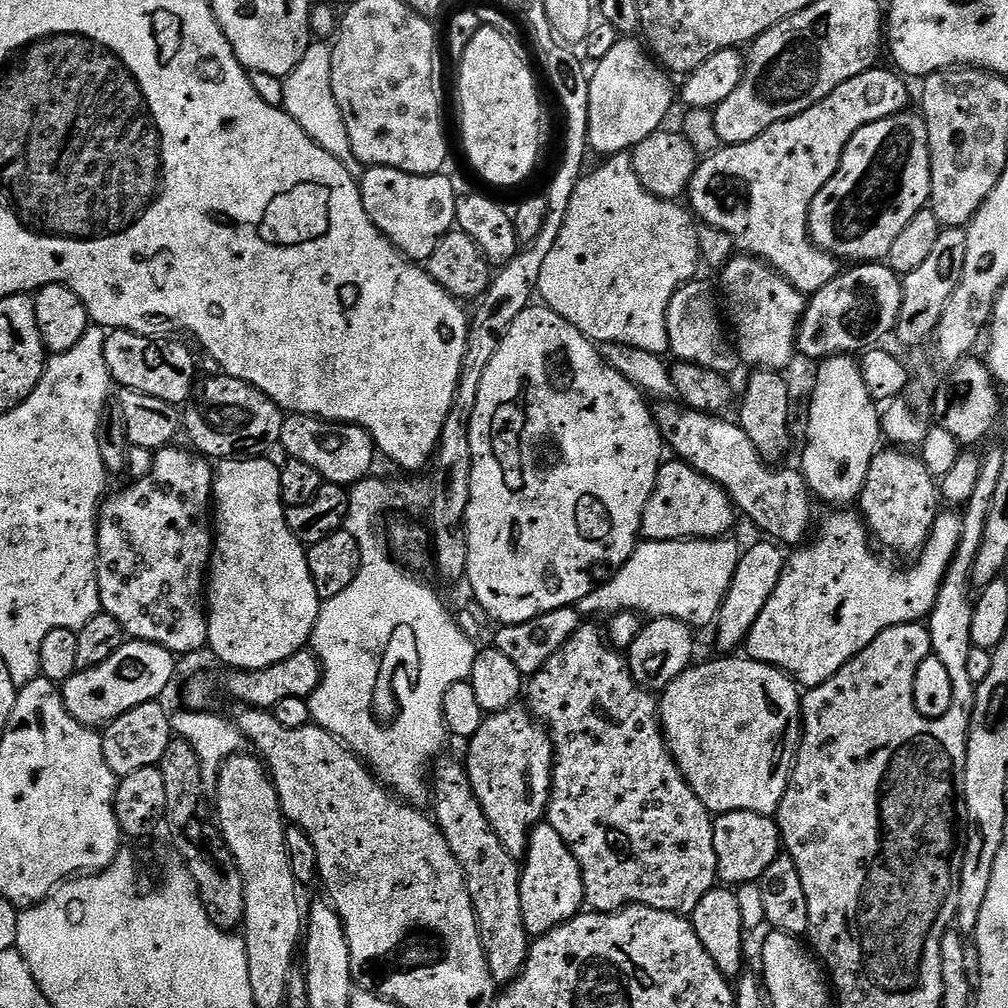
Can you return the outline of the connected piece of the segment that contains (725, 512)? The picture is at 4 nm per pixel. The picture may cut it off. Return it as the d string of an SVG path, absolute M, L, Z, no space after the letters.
M668 458L661 463L650 502L646 502L640 534L644 540L719 540L731 533L728 531L736 520L737 509L722 486L696 472L683 460Z

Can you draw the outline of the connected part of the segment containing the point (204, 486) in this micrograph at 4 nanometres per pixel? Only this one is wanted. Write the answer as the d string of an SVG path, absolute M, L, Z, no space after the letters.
M176 447L159 449L154 455L150 474L133 479L129 488L113 496L111 493L101 503L96 533L101 609L118 618L131 639L160 644L167 652L181 654L196 652L208 643L206 573L210 567L214 543L214 524L209 519L214 468L195 451Z

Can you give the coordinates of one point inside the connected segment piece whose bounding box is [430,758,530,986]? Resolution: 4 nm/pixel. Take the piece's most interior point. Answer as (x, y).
(493, 877)

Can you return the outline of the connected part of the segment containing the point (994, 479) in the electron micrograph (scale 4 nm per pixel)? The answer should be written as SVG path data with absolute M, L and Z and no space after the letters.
M992 448L988 453L983 453L978 482L974 485L974 492L970 494L968 503L963 505L962 534L958 542L958 550L950 562L950 566L944 575L944 581L940 583L936 605L932 608L932 615L927 617L926 627L932 636L932 650L935 656L946 666L946 671L951 674L952 668L956 668L956 628L970 628L972 625L972 610L974 607L974 589L972 586L972 567L974 558L978 554L978 546L982 546L982 530L986 530L986 514L990 514L990 502L994 502L994 490L998 486L998 474L1002 474L1002 458L1006 455L1005 449Z

